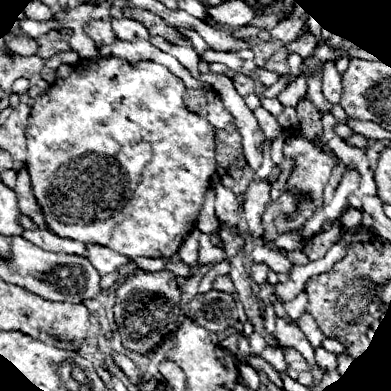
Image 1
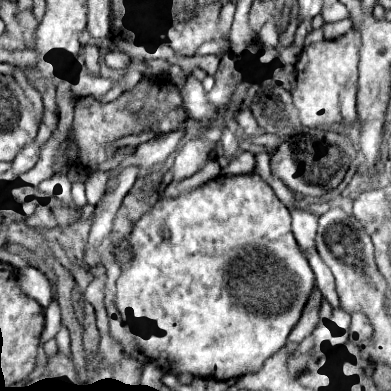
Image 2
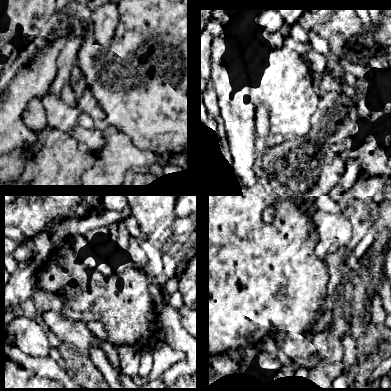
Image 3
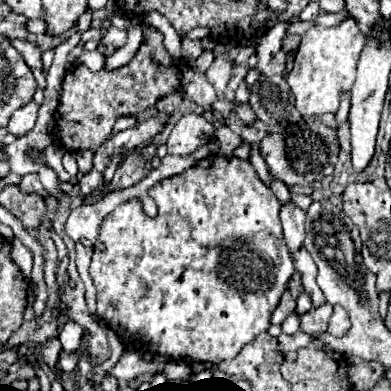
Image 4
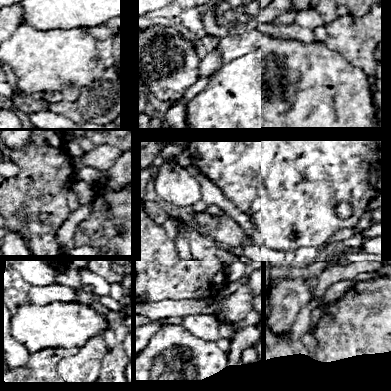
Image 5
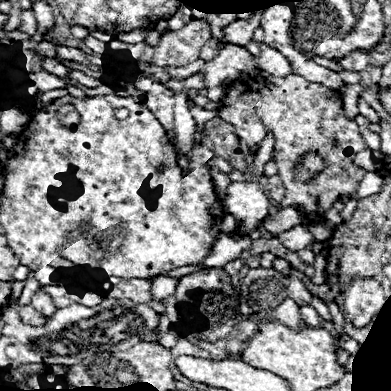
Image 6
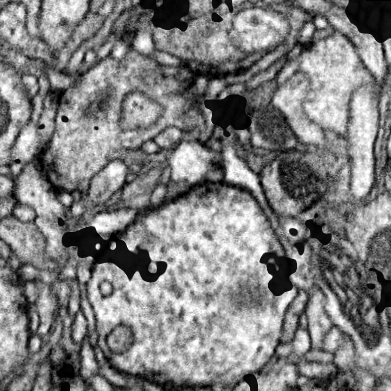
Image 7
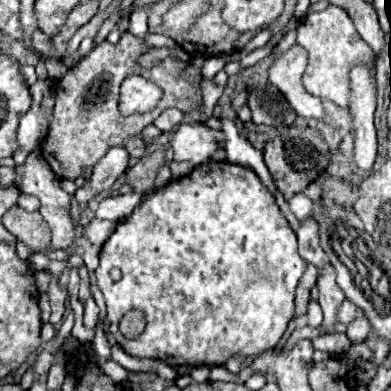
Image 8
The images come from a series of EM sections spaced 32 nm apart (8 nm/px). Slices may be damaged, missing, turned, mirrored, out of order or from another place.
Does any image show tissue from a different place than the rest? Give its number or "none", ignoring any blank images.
none

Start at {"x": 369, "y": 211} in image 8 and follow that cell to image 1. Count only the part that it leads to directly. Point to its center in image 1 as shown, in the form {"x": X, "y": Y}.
{"x": 7, "y": 307}

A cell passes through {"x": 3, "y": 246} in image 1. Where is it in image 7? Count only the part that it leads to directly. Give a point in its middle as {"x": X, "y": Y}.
{"x": 345, "y": 355}

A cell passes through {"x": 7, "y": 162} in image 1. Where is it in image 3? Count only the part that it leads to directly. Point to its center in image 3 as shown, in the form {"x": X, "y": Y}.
{"x": 94, "y": 140}

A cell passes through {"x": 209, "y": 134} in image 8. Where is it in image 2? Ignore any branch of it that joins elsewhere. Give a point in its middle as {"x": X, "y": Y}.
{"x": 195, "y": 154}

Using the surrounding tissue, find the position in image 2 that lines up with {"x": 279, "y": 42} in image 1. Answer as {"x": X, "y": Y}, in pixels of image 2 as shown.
{"x": 24, "y": 230}

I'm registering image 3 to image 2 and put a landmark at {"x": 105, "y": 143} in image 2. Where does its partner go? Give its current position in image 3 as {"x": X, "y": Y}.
{"x": 117, "y": 317}

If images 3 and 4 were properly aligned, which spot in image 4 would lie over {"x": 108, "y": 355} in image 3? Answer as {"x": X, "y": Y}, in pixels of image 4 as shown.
{"x": 105, "y": 155}

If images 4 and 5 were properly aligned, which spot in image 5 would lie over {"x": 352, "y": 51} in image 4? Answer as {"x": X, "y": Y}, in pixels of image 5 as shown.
{"x": 31, "y": 40}

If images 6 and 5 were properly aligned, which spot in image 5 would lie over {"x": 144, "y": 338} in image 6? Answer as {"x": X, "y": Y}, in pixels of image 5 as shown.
{"x": 209, "y": 3}

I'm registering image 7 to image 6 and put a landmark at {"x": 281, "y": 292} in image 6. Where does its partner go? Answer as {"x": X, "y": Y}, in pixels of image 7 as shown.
{"x": 267, "y": 110}

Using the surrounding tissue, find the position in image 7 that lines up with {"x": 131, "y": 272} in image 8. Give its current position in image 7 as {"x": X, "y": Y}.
{"x": 122, "y": 287}

